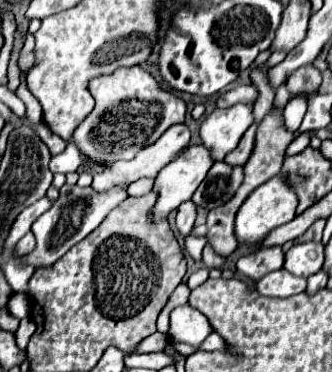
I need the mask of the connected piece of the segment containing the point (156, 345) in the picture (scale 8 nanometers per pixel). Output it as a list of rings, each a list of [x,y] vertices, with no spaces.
[[[156,331],[150,337],[146,337],[144,341],[140,341],[140,345],[136,345],[136,349],[140,353],[144,353],[144,351],[162,351],[166,347],[166,343],[168,343],[168,337],[164,333]]]

